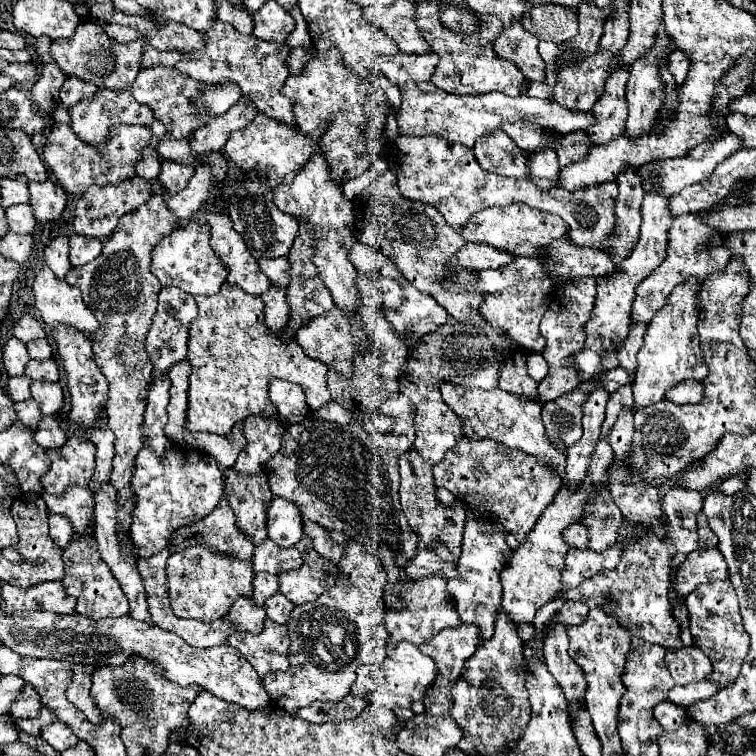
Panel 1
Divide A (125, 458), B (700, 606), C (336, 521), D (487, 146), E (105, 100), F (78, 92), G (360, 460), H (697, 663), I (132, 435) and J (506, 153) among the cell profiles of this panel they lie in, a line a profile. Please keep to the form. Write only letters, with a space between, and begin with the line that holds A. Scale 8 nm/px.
A I
B
C G
D J
E
F
H

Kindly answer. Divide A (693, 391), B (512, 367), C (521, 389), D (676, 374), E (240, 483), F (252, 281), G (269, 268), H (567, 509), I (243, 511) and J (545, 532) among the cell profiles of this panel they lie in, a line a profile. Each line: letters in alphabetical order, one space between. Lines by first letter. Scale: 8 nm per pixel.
A
B C
D
E I
F
G
H J

